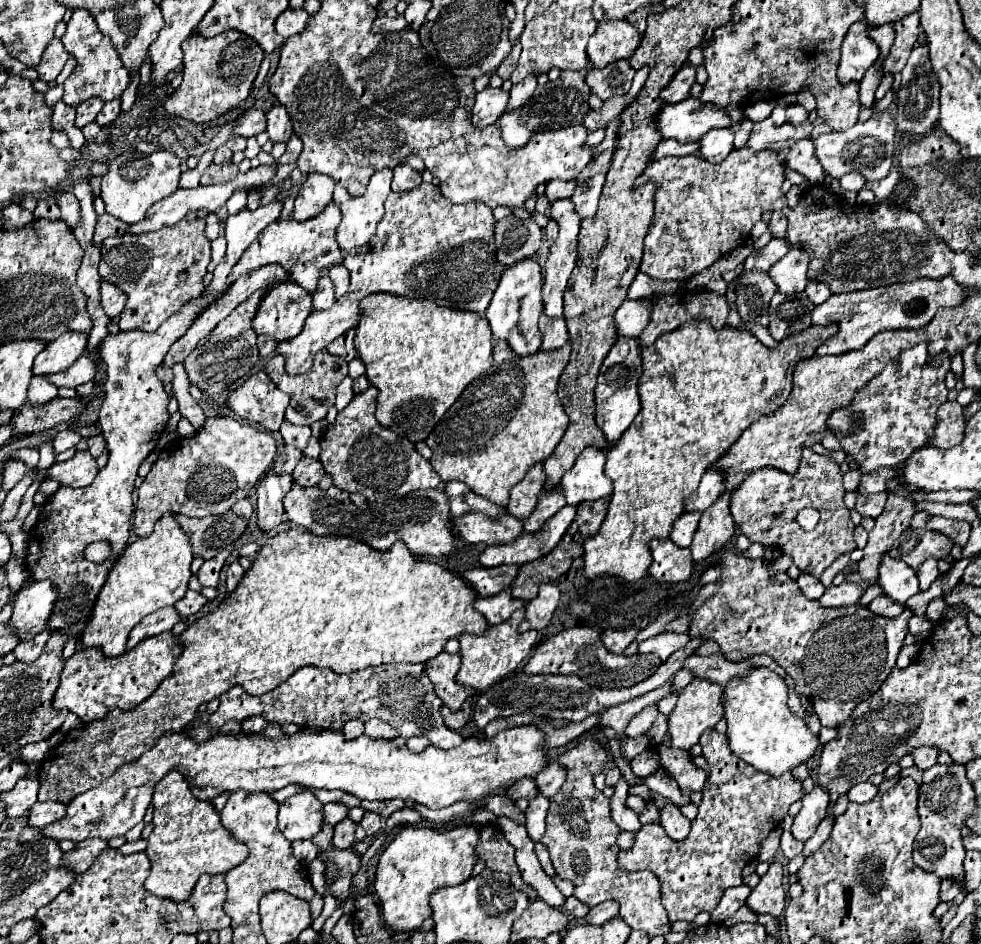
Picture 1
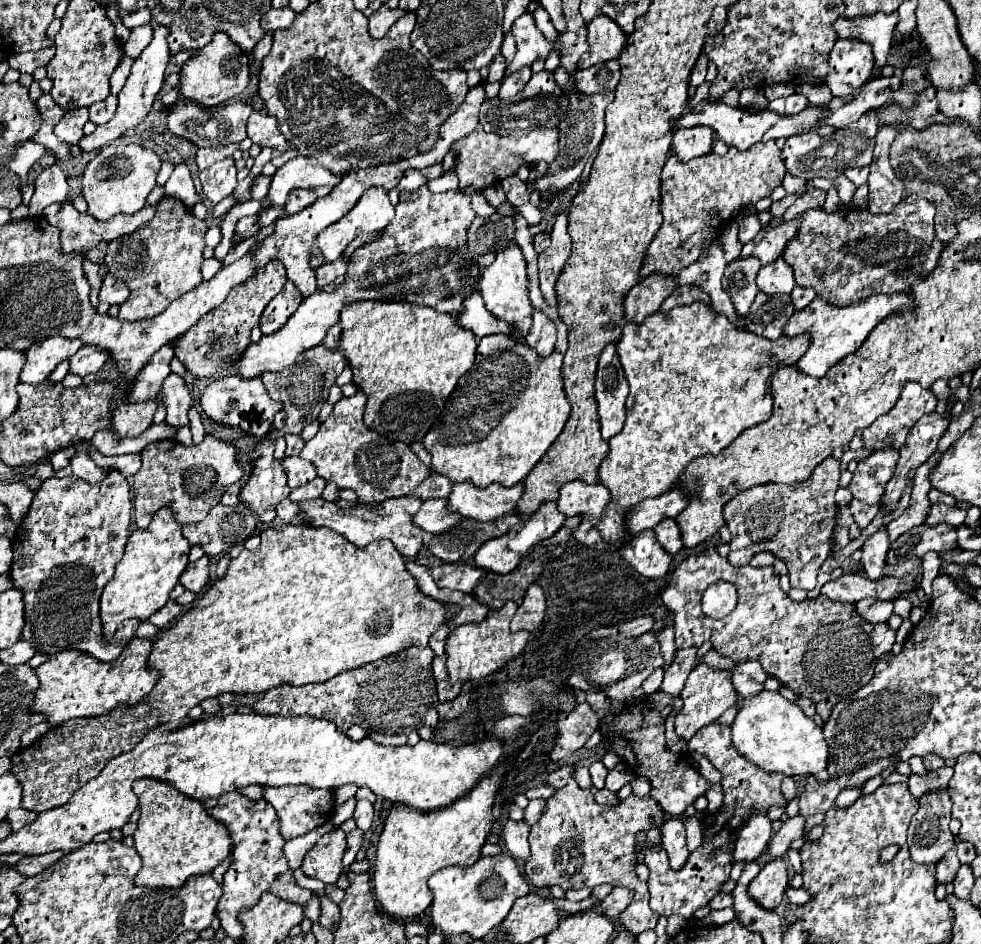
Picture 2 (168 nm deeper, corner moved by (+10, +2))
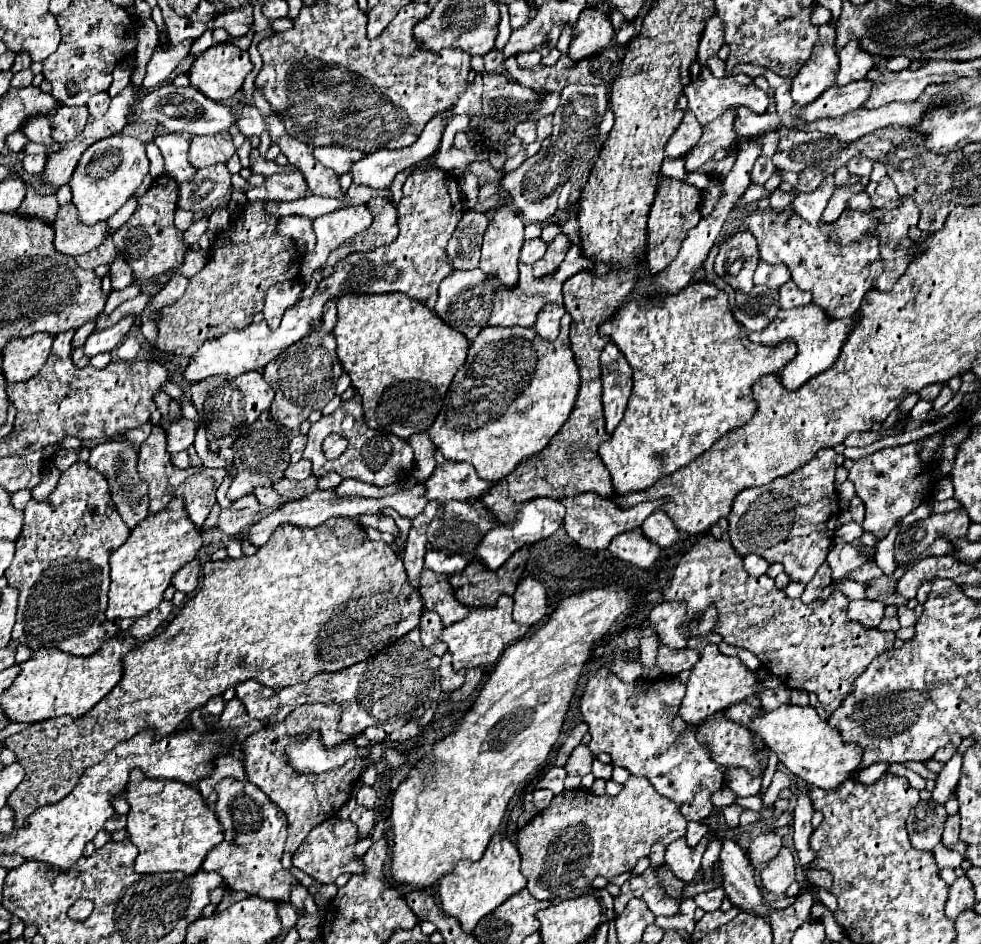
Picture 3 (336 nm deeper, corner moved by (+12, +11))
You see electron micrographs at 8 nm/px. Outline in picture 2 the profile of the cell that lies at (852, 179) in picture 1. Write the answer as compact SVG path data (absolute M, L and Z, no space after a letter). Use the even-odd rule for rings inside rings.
M848 168L846 172L844 172L844 176L854 184L854 186L862 186L862 184L866 184L868 182L868 168Z

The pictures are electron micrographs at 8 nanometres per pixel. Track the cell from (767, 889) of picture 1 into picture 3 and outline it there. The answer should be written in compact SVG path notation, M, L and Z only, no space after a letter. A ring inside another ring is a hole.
M782 847L780 853L772 861L768 861L768 865L764 865L764 869L760 873L764 889L774 895L782 895L796 881L794 869L796 869L796 863L794 863L790 849Z

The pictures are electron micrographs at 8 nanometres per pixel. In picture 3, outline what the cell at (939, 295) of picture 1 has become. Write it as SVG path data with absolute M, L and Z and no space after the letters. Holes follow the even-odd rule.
M808 303L808 305L802 305L802 307L794 307L794 309L780 309L778 315L774 317L774 321L764 331L760 331L760 333L748 333L748 337L754 343L762 343L766 347L776 347L784 339L792 339L796 343L798 351L796 351L794 361L790 361L786 365L786 369L780 371L780 375L778 375L780 383L786 389L796 391L808 379L812 379L814 375L822 373L824 369L828 369L836 361L836 357L838 357L838 353L840 353L840 349L842 349L848 333L852 331L852 325L856 325L854 317L828 319L828 315L818 305Z

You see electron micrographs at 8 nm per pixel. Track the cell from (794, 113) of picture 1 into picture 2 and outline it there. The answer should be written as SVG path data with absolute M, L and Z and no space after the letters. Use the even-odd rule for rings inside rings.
M792 94L792 96L786 98L786 110L784 110L784 114L786 114L786 116L798 114L798 112L802 112L806 106L808 106L806 96L802 96L802 94Z

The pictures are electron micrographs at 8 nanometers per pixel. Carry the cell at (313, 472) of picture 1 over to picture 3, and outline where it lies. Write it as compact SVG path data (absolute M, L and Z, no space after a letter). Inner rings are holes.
M300 459L298 463L290 463L290 467L284 471L284 477L286 479L294 479L294 481L306 479L310 475L312 475L312 469L308 465L308 459Z

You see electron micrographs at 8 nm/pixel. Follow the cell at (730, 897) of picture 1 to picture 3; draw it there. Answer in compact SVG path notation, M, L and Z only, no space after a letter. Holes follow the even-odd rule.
M716 887L716 889L712 889L712 891L706 891L706 893L696 895L694 901L696 901L696 905L698 905L700 909L704 909L704 911L716 911L716 909L720 909L724 897L726 897L724 889L722 889L722 887Z

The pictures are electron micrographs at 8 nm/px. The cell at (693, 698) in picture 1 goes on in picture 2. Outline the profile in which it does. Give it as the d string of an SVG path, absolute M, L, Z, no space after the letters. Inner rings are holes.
M698 664L690 672L690 676L680 692L680 698L682 698L682 708L674 720L674 726L676 726L678 738L690 740L702 726L714 722L722 712L726 712L730 706L734 706L738 700L738 694L730 682L730 670L718 670L718 668L710 668L706 664Z

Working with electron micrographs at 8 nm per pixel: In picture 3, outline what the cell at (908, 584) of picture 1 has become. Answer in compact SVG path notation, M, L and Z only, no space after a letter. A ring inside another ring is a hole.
M912 441L908 445L874 451L854 461L854 467L848 471L848 479L854 483L856 495L866 505L866 519L862 523L864 531L874 533L876 537L886 537L898 519L906 517L908 511L932 497L936 483L936 475L932 475L934 463L924 463L920 459L920 451L922 441Z

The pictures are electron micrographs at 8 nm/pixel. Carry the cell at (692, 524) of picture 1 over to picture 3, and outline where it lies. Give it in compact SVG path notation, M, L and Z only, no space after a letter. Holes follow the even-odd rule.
M654 511L644 523L642 533L648 541L654 541L658 547L670 547L678 539L678 529L664 511Z

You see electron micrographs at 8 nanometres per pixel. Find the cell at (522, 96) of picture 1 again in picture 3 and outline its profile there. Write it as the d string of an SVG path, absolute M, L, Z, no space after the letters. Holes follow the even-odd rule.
M518 53L516 61L518 61L520 69L530 69L530 67L534 67L542 61L542 55L538 55L538 53Z

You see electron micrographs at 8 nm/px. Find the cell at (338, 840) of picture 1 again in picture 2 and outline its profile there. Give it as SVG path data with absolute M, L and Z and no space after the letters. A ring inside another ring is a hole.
M340 828L326 832L304 856L302 862L304 874L318 878L324 884L334 884L342 872L344 850L346 850L346 834Z

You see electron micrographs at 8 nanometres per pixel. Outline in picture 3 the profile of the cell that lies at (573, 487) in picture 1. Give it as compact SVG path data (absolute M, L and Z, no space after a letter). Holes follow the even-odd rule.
M582 493L576 497L564 497L560 499L562 505L566 507L566 517L564 517L564 527L568 531L568 535L584 549L592 549L592 551L600 551L606 549L608 543L612 541L612 537L628 531L628 529L636 529L642 525L642 521L652 515L660 505L666 503L666 499L658 499L658 501L644 501L638 503L630 509L622 509L616 505L616 501L612 497L600 497L594 493Z

